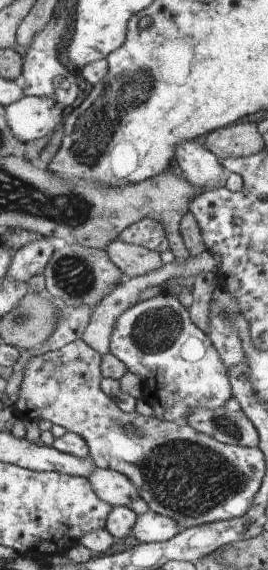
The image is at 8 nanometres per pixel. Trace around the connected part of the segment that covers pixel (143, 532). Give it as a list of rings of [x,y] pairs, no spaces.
[[[148,510],[137,518],[132,535],[141,542],[155,543],[169,541],[180,531],[175,519]]]

